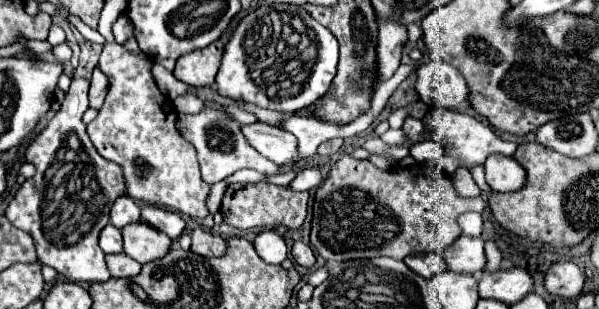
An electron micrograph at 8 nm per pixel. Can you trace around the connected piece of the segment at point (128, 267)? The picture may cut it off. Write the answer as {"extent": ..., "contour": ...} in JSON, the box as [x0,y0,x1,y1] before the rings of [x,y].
{"extent":[107,253,141,277],"contour":[[[125,253],[119,255],[107,255],[107,267],[111,271],[113,277],[135,277],[141,273],[141,263],[137,263],[135,259],[127,257]]]}

